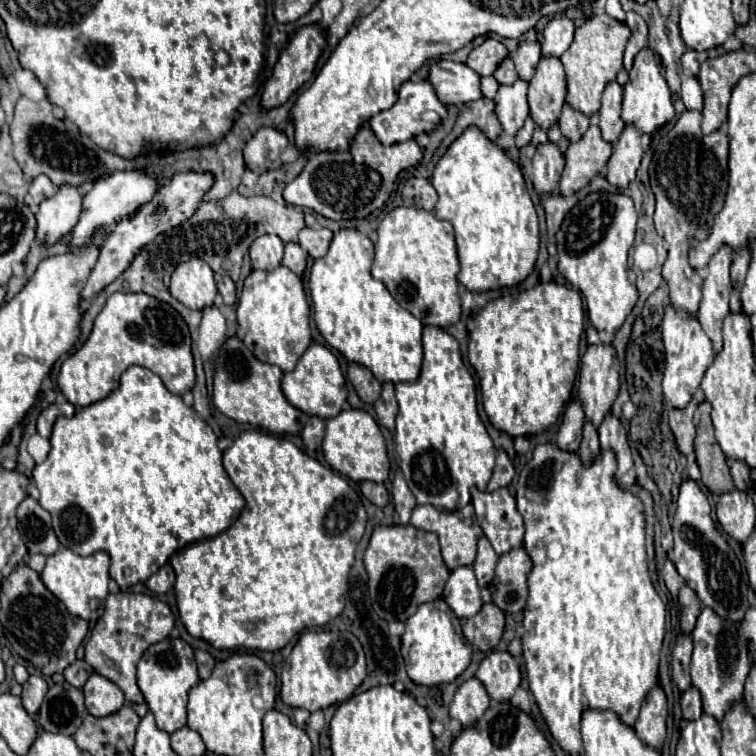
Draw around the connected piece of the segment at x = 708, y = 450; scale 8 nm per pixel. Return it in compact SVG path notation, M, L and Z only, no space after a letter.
M703 402L697 408L695 414L695 426L697 426L697 438L695 438L695 454L697 464L701 470L701 482L709 488L713 494L733 492L735 486L729 476L727 458L721 452L715 436L713 436L713 424L711 424L711 404Z

